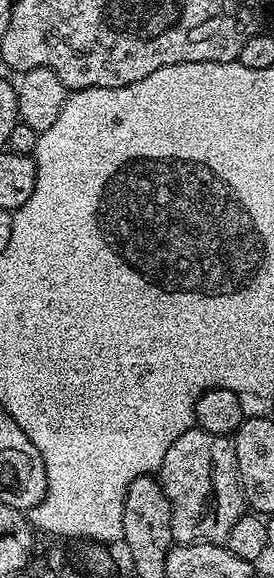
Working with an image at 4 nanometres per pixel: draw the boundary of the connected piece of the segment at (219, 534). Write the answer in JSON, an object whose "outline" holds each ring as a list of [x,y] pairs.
{"outline":[[[192,428],[168,448],[162,461],[160,471],[162,490],[168,496],[170,505],[170,536],[175,543],[212,542],[225,543],[228,532],[232,532],[232,524],[240,520],[244,512],[244,499],[242,485],[238,482],[238,469],[236,468],[236,452],[233,441],[225,434],[213,434]]]}

